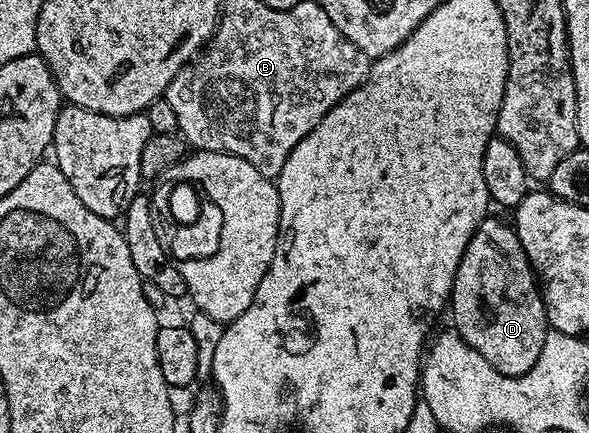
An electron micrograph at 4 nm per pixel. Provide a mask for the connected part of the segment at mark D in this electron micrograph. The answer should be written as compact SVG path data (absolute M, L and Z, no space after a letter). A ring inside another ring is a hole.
M489 216L480 223L474 232L470 244L466 244L466 252L462 252L462 260L456 269L452 297L450 299L451 325L462 336L478 356L490 360L498 372L506 376L522 376L534 368L534 360L542 353L542 344L546 344L546 336L550 329L548 313L544 307L544 296L538 279L532 269L526 252L518 240L515 229L495 216Z

